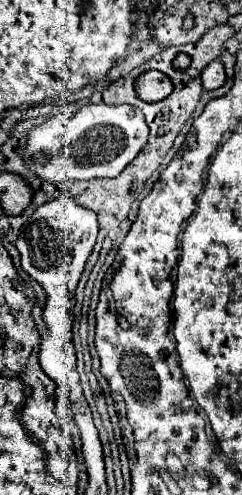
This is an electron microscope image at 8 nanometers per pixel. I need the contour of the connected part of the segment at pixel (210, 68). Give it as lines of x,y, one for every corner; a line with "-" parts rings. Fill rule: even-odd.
213,61
209,63
203,73
201,73
201,81
203,81
203,89
211,91
211,89
219,89
225,83
225,69
221,61

